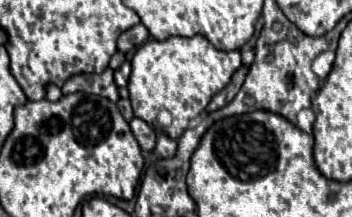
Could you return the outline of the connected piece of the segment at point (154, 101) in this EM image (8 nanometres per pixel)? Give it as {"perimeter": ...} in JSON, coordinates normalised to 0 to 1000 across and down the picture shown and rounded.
{"perimeter":[[[577,161],[554,171],[480,171],[469,189],[418,180],[372,272],[372,355],[361,382],[366,456],[384,539],[446,576],[446,521],[474,502],[491,567],[463,594],[486,641],[509,641],[509,613],[531,594],[537,558],[565,539],[599,447],[622,429],[685,309],[679,235],[622,235]]]}

